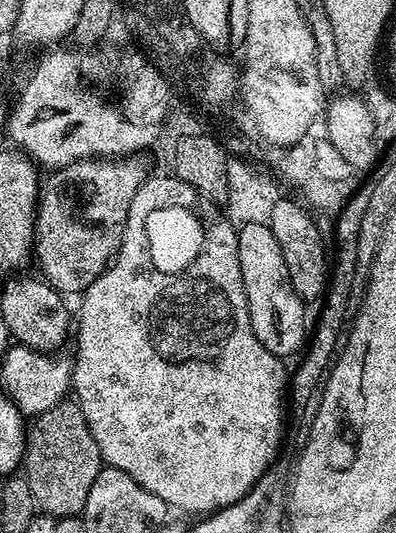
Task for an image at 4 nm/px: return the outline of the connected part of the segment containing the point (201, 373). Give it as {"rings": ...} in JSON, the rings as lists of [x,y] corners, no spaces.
{"rings":[[[172,173],[157,175],[154,179],[153,176],[146,178],[144,185],[137,190],[129,206],[129,216],[121,248],[117,250],[116,257],[106,267],[105,272],[84,291],[88,293],[89,298],[85,302],[84,323],[82,324],[84,331],[81,331],[81,359],[77,372],[72,375],[71,391],[73,395],[77,394],[75,399],[87,421],[87,429],[91,429],[91,437],[95,437],[95,445],[99,445],[99,453],[108,466],[123,469],[123,473],[127,473],[127,477],[135,477],[135,481],[139,481],[139,485],[143,485],[143,489],[155,493],[155,497],[162,499],[166,508],[178,507],[181,511],[217,513],[244,498],[271,468],[269,466],[272,465],[273,458],[276,457],[277,450],[281,447],[281,418],[285,415],[285,403],[287,407],[287,367],[285,371],[284,365],[281,364],[284,362],[268,351],[251,329],[243,273],[239,269],[237,227],[224,214],[199,217],[199,225],[202,227],[196,231],[196,234],[201,239],[201,244],[194,249],[193,259],[182,260],[179,273],[167,273],[167,269],[161,269],[155,263],[153,255],[147,263],[145,235],[143,235],[145,233],[145,209],[159,207],[161,211],[183,209],[187,213],[197,213],[193,211],[199,210],[201,203],[203,204],[203,199],[197,194],[197,190]]]}

